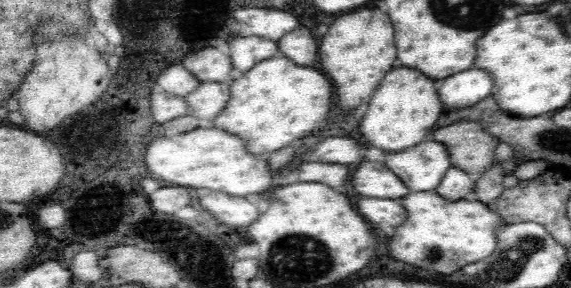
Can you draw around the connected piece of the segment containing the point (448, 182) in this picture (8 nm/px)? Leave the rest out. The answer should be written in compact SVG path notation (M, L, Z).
M452 166L445 172L436 191L443 198L449 199L450 202L472 197L478 177L476 173L469 174Z

